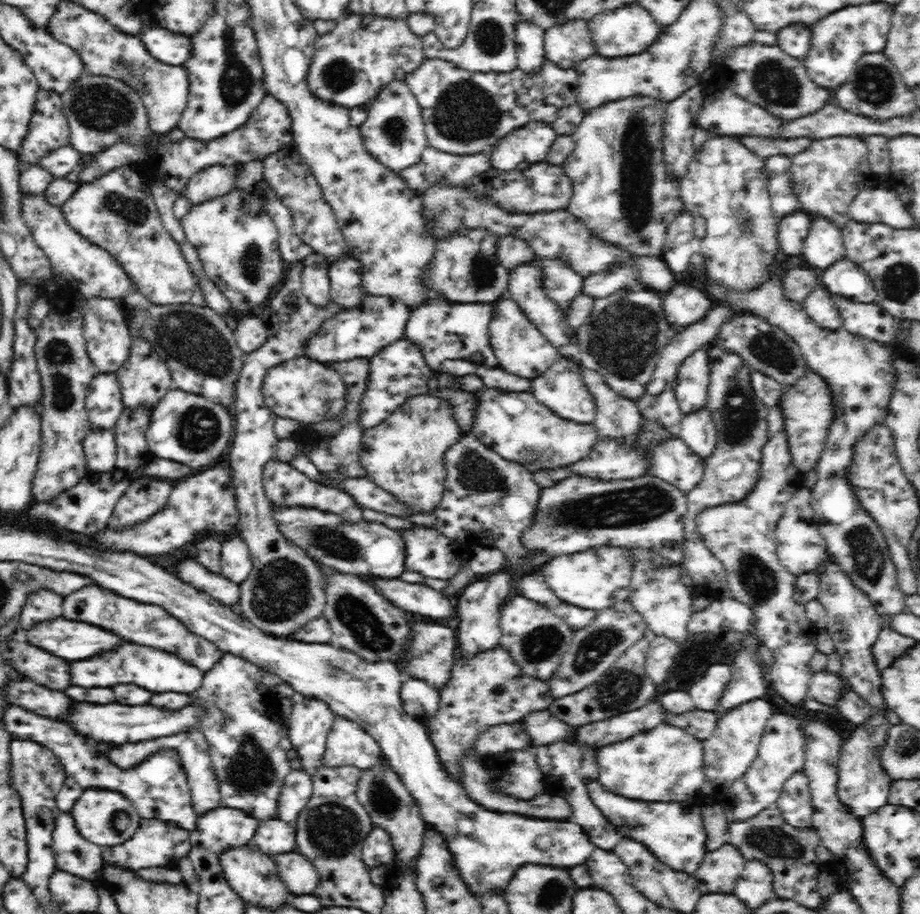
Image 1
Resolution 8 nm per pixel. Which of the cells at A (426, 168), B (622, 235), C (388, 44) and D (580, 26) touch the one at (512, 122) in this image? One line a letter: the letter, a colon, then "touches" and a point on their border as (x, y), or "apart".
A: touches (457, 153)
B: touches (578, 124)
C: touches (413, 70)
D: touches (557, 65)

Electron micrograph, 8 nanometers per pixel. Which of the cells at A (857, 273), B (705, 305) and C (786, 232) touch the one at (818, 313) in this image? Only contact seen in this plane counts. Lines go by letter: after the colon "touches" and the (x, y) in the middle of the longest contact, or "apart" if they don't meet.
A: touches (827, 289)
B: apart
C: apart

